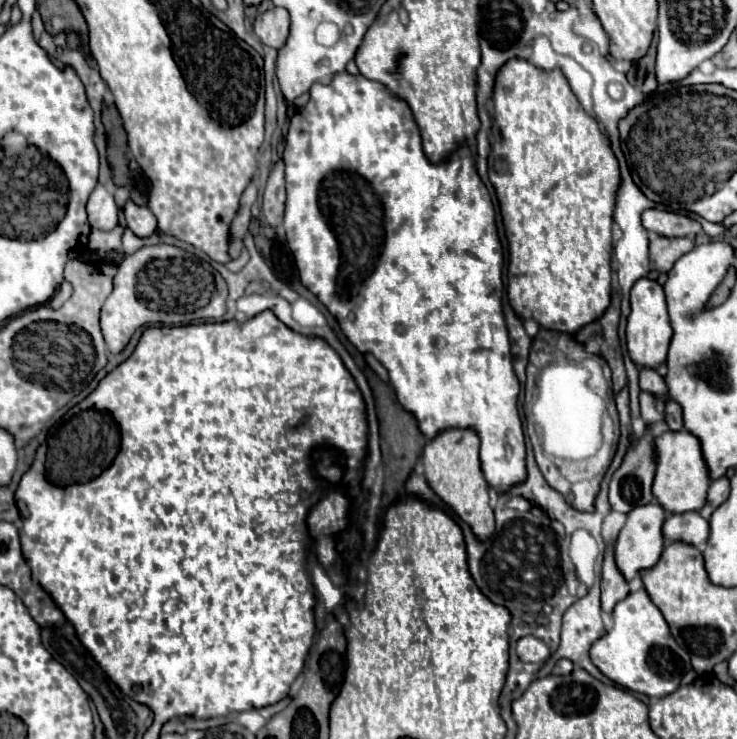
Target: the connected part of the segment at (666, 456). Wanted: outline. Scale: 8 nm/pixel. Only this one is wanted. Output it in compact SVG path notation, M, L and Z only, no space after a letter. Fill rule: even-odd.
M665 431L655 437L655 481L653 481L653 495L659 505L669 513L685 513L685 511L699 511L707 501L709 489L709 475L707 465L701 455L701 445L695 435L689 431Z

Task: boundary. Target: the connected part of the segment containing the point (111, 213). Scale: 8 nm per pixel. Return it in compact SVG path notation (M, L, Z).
M97 185L87 201L87 217L93 229L111 231L119 223L119 209L113 201L113 195L103 187Z

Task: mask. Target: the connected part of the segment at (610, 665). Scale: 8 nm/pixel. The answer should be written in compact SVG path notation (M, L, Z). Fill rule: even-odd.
M639 589L619 601L615 605L613 619L613 629L593 643L591 661L603 675L629 691L649 697L665 697L673 693L679 687L681 677L691 669L691 659L689 653L673 639L667 621L649 599L647 591Z

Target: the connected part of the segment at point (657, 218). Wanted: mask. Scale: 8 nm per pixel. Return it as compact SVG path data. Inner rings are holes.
M647 209L641 215L641 221L647 231L655 231L663 237L693 237L701 233L701 225L697 221L671 211Z

